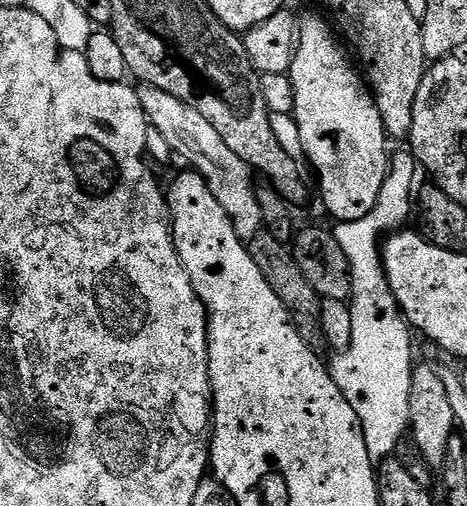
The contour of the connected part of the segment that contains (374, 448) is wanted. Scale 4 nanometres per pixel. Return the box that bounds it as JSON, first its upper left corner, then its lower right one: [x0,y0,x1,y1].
[331,151,419,462]

